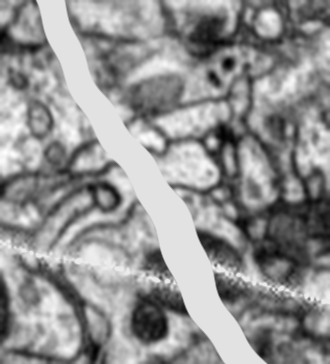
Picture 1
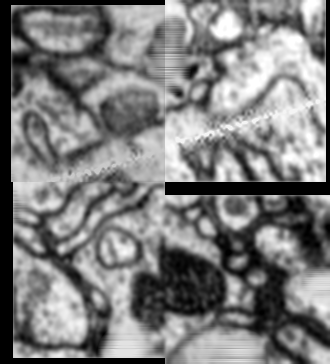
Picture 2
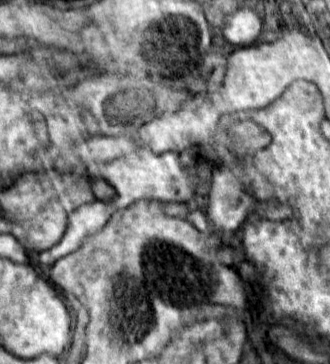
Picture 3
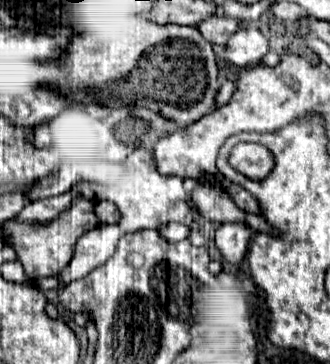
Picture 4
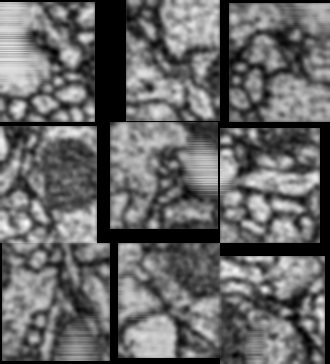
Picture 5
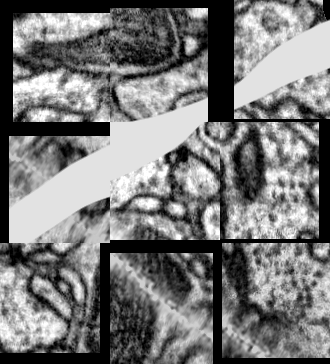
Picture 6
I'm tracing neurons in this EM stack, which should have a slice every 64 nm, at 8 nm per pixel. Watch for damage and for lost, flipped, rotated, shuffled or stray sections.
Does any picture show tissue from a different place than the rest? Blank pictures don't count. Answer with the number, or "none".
5

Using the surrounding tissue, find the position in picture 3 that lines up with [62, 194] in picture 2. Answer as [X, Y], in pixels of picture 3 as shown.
[45, 206]

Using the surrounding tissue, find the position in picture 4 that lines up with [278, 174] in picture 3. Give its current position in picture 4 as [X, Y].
[286, 196]

